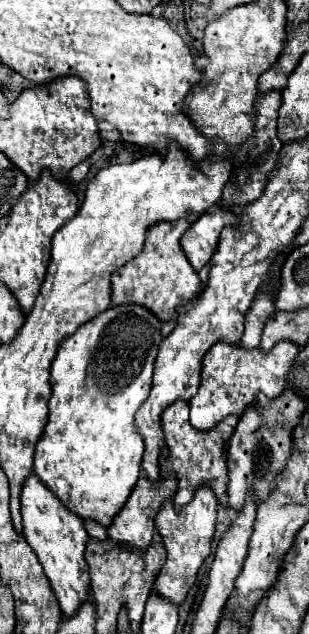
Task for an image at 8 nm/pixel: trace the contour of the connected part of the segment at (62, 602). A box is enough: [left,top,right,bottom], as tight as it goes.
[21,474,89,618]

